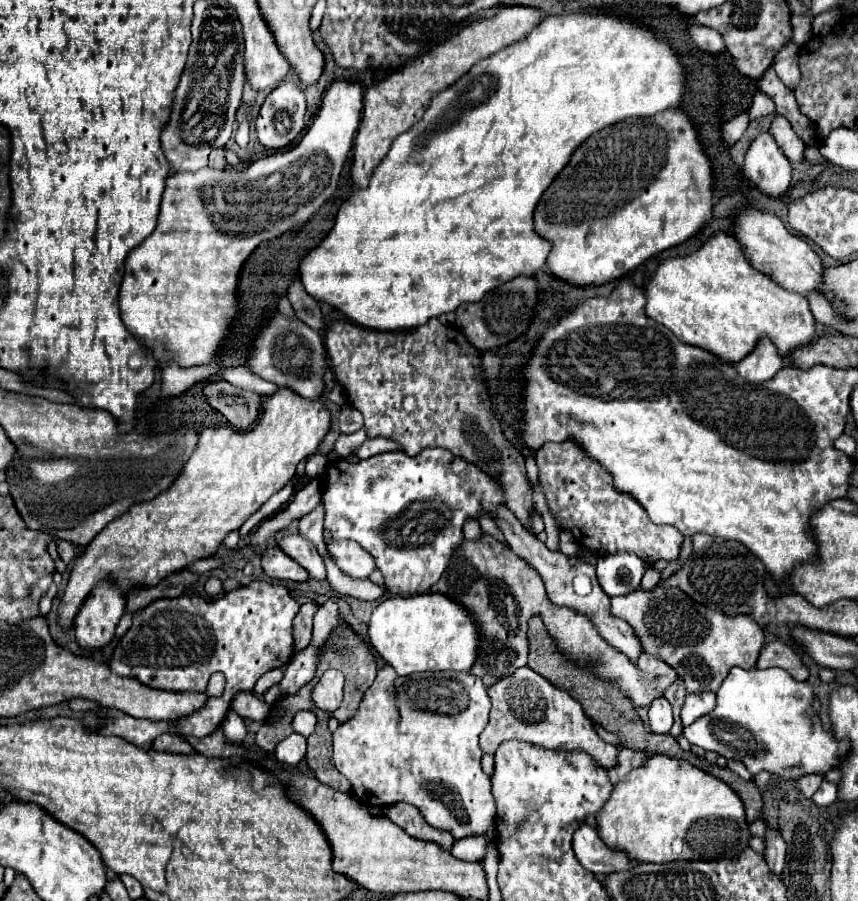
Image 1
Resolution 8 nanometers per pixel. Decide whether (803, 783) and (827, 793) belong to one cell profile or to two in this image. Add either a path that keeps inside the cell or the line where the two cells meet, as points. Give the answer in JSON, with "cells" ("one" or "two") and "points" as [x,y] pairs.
{"cells":"two","points":[[812,801],[812,796],[816,793],[816,790],[818,790],[819,785],[822,783],[822,780],[824,779]]}

